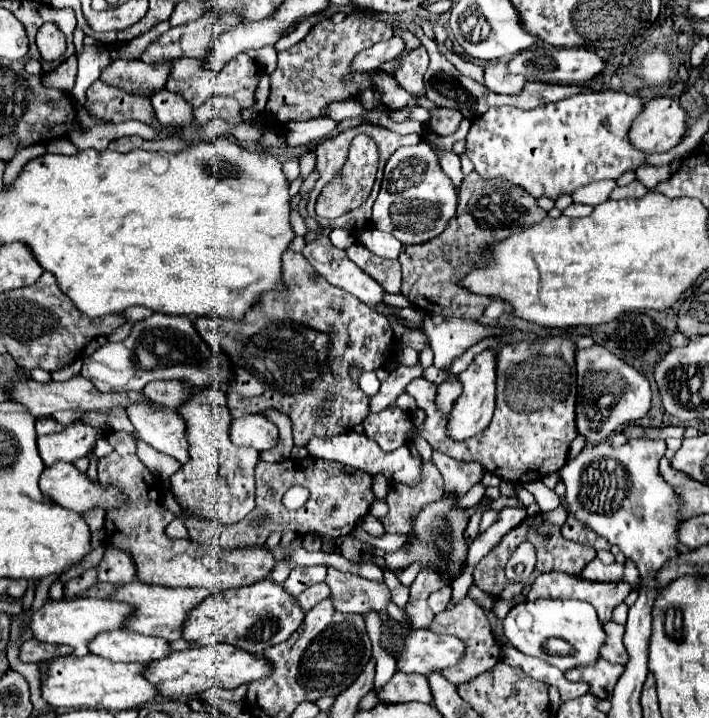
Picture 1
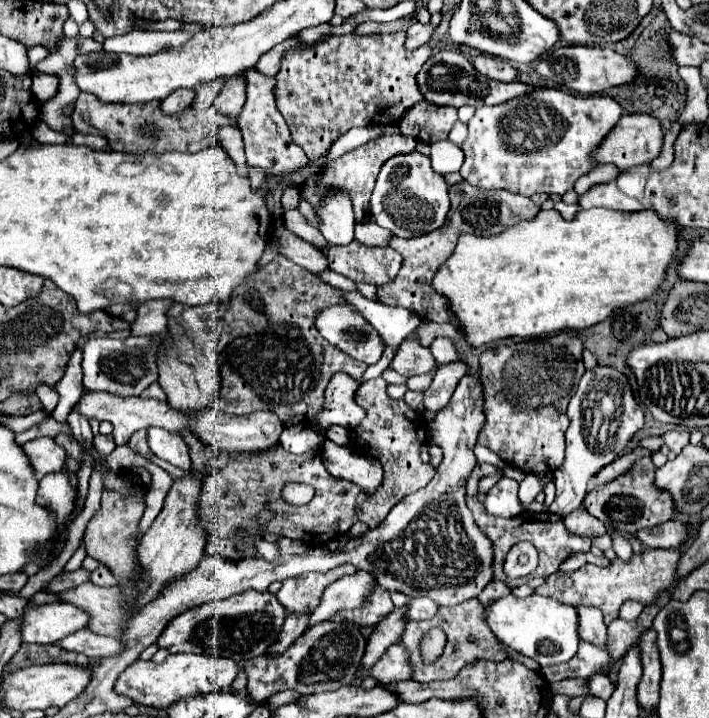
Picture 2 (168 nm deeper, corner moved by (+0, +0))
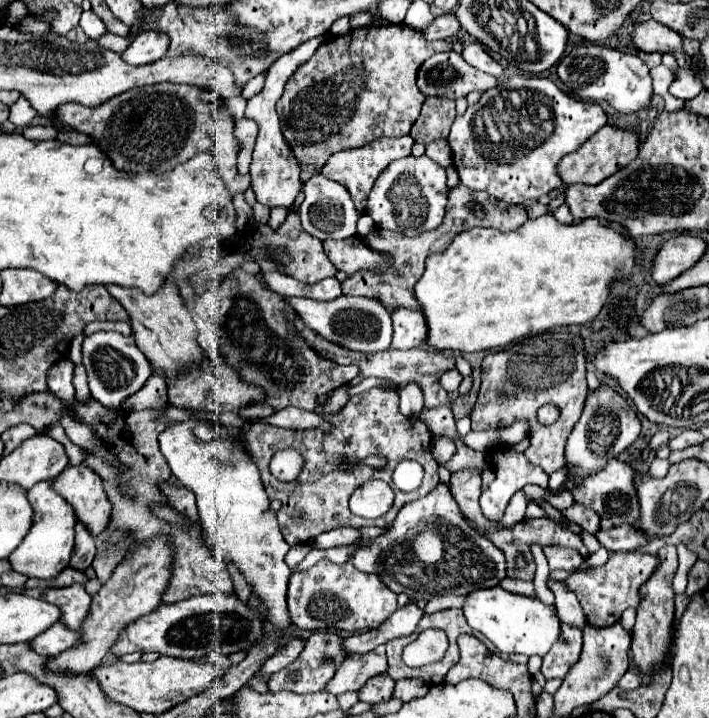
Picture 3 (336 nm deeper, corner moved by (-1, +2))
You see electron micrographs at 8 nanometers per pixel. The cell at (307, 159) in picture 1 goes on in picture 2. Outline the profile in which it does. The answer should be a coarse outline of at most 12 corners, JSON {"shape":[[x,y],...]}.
{"shape":[[287,185],[281,203],[283,209],[299,205],[299,187]]}

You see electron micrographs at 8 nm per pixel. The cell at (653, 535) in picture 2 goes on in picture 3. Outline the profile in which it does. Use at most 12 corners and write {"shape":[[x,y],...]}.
{"shape":[[630,525],[598,529],[594,537],[612,553],[648,543]]}

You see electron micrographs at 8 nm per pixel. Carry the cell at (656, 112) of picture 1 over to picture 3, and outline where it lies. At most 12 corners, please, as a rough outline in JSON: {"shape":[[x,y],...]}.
{"shape":[[604,125],[562,157],[564,185],[598,185],[636,157],[636,133]]}

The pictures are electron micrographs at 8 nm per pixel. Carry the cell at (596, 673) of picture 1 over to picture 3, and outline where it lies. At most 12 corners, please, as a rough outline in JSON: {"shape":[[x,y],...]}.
{"shape":[[562,623],[546,653],[542,675],[564,679],[578,661],[582,629]]}

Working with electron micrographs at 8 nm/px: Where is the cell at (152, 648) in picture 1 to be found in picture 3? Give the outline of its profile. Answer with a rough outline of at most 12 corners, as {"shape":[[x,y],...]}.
{"shape":[[60,621],[28,645],[42,657],[78,643],[78,631]]}

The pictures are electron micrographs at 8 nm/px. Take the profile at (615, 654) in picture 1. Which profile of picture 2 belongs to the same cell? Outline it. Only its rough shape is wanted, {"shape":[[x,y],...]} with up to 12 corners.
{"shape":[[577,607],[581,639],[607,649],[607,625],[595,607]]}

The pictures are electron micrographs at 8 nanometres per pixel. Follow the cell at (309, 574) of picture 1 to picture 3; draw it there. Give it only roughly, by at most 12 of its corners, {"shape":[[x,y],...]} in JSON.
{"shape":[[328,559],[292,573],[308,631],[370,631],[396,609],[378,575]]}

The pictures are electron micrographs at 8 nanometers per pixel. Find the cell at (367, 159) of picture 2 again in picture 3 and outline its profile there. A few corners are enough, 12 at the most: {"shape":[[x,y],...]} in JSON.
{"shape":[[380,137],[334,153],[322,167],[360,213],[378,175],[410,155],[414,139]]}

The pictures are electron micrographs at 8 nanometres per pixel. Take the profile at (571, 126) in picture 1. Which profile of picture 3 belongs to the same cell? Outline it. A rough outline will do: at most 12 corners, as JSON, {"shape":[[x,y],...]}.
{"shape":[[512,75],[456,115],[462,185],[510,205],[562,187],[600,105]]}

